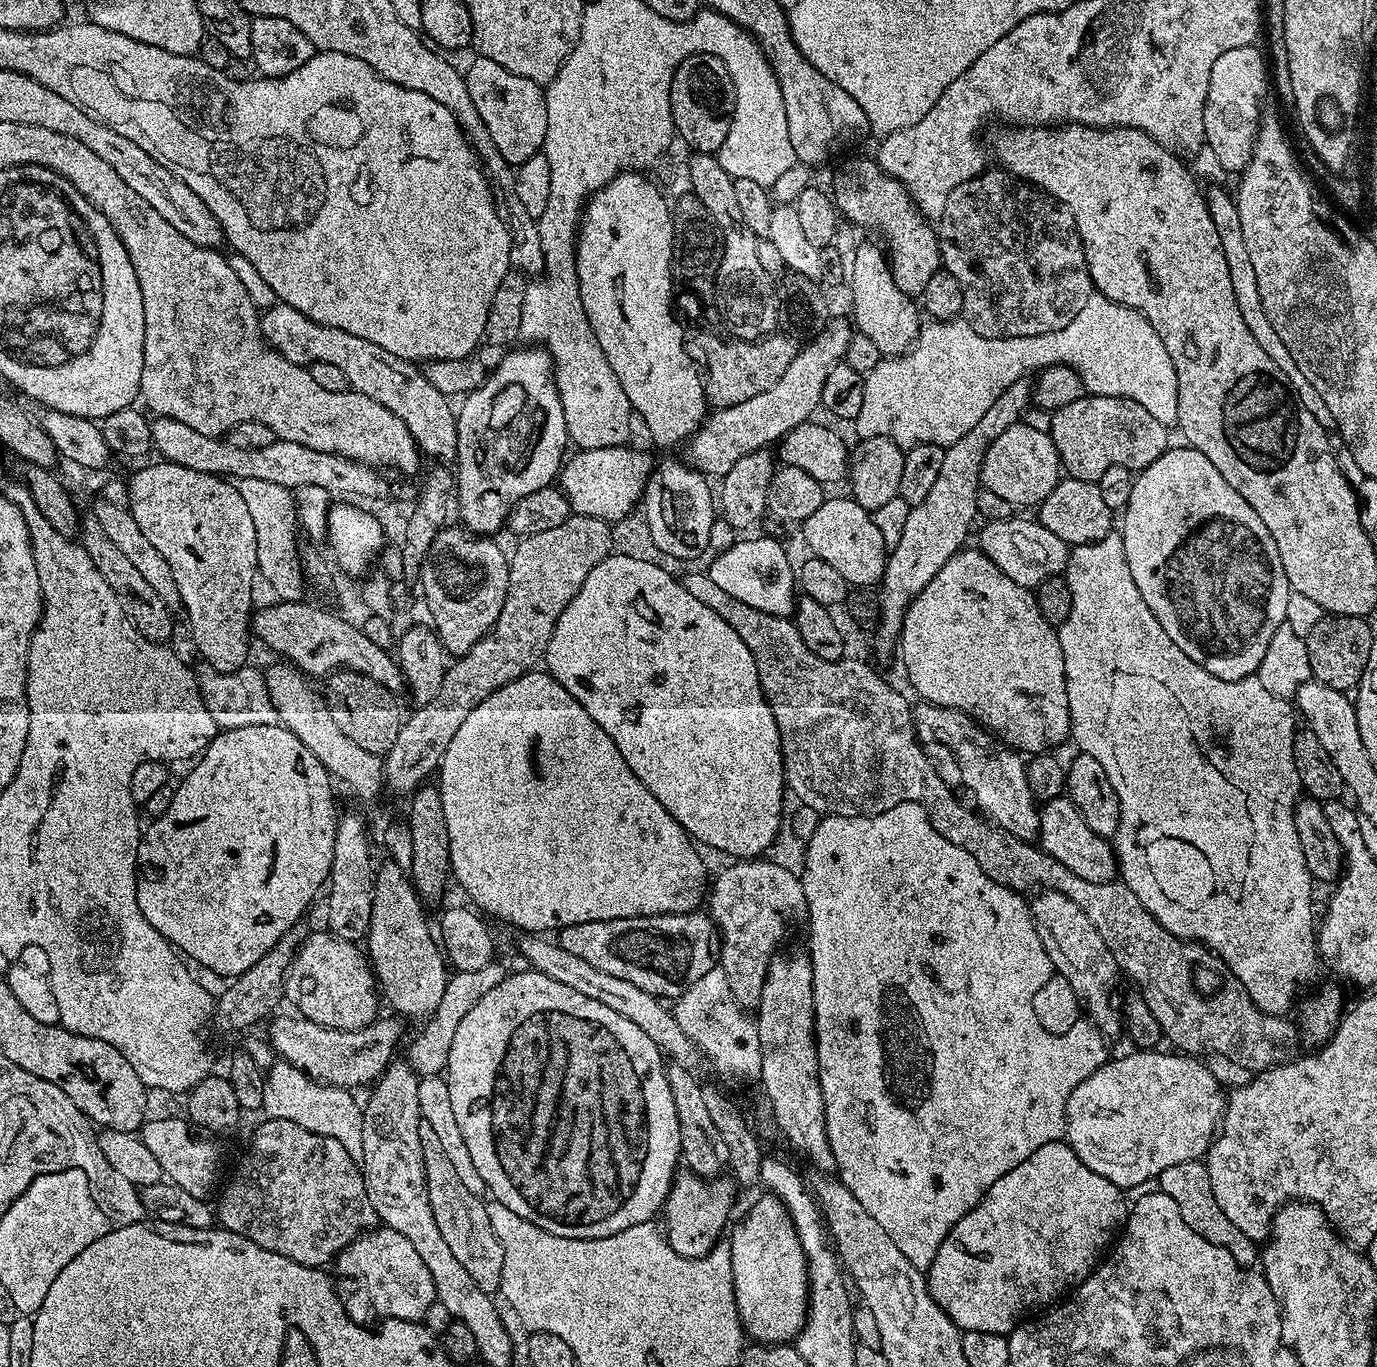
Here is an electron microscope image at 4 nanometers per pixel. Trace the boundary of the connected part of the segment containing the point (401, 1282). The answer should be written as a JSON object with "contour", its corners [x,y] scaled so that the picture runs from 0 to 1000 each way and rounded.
{"contour":[[[273,897],[262,901],[245,917],[243,928],[243,933],[245,937],[247,950],[255,966],[267,966],[268,954],[276,964],[305,967],[309,958],[317,953],[315,935],[312,935],[309,923],[306,923],[298,906],[292,906],[292,903],[285,898]]]}

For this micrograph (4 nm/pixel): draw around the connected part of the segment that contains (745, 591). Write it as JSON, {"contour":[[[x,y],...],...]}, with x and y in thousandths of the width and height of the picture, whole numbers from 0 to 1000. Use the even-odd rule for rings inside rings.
{"contour":[[[549,392],[547,395],[537,394],[517,407],[517,413],[513,416],[514,421],[527,435],[530,435],[530,437],[536,437],[536,440],[542,440],[542,443],[548,443],[548,446],[553,446],[553,449],[570,452],[576,450],[577,416],[572,413],[569,401],[562,393]]]}

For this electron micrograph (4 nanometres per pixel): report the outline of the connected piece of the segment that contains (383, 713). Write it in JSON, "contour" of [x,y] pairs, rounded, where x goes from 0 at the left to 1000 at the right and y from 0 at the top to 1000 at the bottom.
{"contour":[[[242,492],[237,495],[237,500],[238,504],[235,504],[234,508],[238,514],[240,523],[245,530],[245,534],[248,534],[254,543],[263,546],[263,549],[269,549],[269,552],[277,554],[281,553],[283,546],[286,546],[289,541],[292,529],[286,507],[280,502],[272,499],[272,496],[266,496],[266,493],[259,492]]]}

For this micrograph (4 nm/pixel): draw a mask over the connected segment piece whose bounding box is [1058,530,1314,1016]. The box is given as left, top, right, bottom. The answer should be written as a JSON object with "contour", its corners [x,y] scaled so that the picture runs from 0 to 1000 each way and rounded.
{"contour":[[[808,388],[805,389],[803,394],[800,394],[797,396],[781,399],[776,405],[776,413],[773,415],[771,423],[774,425],[777,432],[777,448],[774,449],[774,452],[768,458],[768,465],[770,466],[770,472],[771,473],[773,495],[774,496],[777,541],[778,544],[780,543],[782,544],[782,548],[784,550],[792,552],[792,554],[794,554],[795,557],[800,559],[800,563],[803,565],[803,569],[806,572],[806,575],[813,587],[813,601],[812,601],[809,612],[813,643],[822,652],[824,657],[834,666],[834,670],[837,670],[849,683],[853,685],[855,688],[865,688],[868,690],[874,691],[875,693],[882,697],[887,704],[889,705],[890,709],[898,715],[898,718],[900,718],[904,729],[914,740],[922,743],[930,743],[932,742],[932,740],[938,736],[938,731],[940,731],[939,734],[942,731],[941,725],[944,723],[944,713],[947,711],[947,702],[950,699],[950,684],[952,682],[954,684],[954,682],[954,673],[953,676],[953,649],[954,649],[954,644],[953,640],[950,639],[947,633],[946,622],[943,619],[943,610],[938,604],[938,595],[940,593],[941,586],[946,579],[943,563],[938,557],[938,540],[943,535],[943,530],[941,530],[942,525],[940,523],[939,516],[933,510],[922,508],[922,505],[919,505],[919,502],[916,502],[916,499],[911,494],[906,495],[901,497],[882,496],[882,493],[873,490],[873,487],[870,487],[866,483],[861,481],[861,478],[858,478],[858,475],[855,475],[855,473],[853,473],[853,470],[850,470],[850,467],[847,467],[844,458],[841,458],[838,449],[834,446],[832,440],[829,440],[829,437],[826,435],[826,429],[824,429],[824,423],[821,423],[821,414],[818,411],[818,405],[816,405],[816,394],[813,388]]]}

